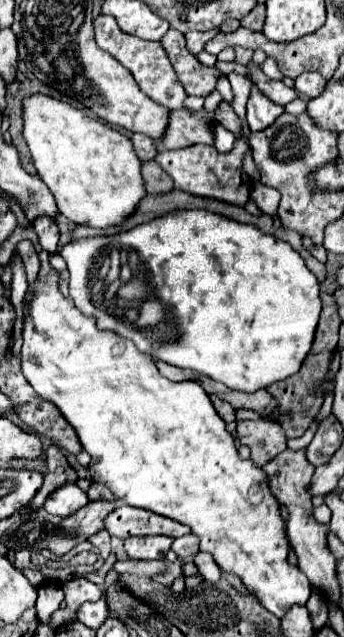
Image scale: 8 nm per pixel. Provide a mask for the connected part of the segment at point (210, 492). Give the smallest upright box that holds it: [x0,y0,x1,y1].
[21,251,311,619]

